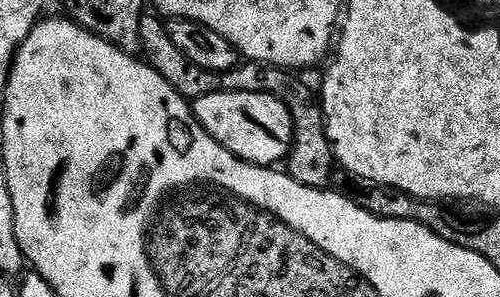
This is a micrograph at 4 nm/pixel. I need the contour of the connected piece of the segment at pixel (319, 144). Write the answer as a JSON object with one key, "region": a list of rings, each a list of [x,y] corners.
{"region":[[[170,33],[163,36],[146,37],[143,53],[146,61],[154,67],[163,81],[176,89],[187,93],[190,97],[198,97],[221,87],[224,90],[261,92],[277,96],[291,110],[291,118],[295,122],[295,142],[291,154],[285,164],[287,173],[298,183],[307,187],[324,189],[330,185],[331,172],[335,169],[336,160],[332,152],[331,141],[328,140],[323,108],[318,95],[301,80],[298,75],[284,70],[282,67],[271,67],[266,63],[247,62],[220,75],[203,71],[187,63],[184,54],[175,46]]]}

